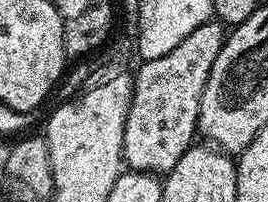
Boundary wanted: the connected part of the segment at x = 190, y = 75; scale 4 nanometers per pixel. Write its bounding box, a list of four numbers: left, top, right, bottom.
[122,21,227,173]

